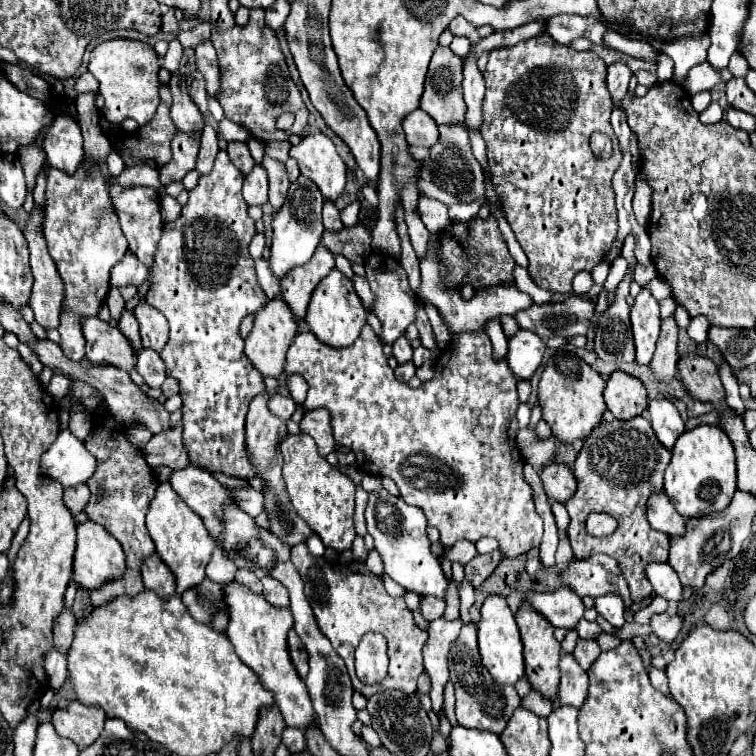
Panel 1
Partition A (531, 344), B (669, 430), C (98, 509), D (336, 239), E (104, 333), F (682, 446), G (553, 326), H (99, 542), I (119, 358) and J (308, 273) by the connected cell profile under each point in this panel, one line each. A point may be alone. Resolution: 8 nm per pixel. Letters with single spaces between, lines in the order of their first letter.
A
B
C
D
E I
F
G
H
J

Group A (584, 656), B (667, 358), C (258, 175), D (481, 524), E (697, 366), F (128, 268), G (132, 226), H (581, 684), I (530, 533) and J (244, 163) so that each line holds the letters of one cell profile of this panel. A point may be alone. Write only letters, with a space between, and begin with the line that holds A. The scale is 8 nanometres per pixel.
A
B
C
D I
E
F
G
H
J

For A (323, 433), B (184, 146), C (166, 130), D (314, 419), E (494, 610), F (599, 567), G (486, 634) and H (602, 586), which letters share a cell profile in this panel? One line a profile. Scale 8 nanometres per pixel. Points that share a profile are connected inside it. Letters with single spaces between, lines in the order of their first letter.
A D
B
C
E G
F H

